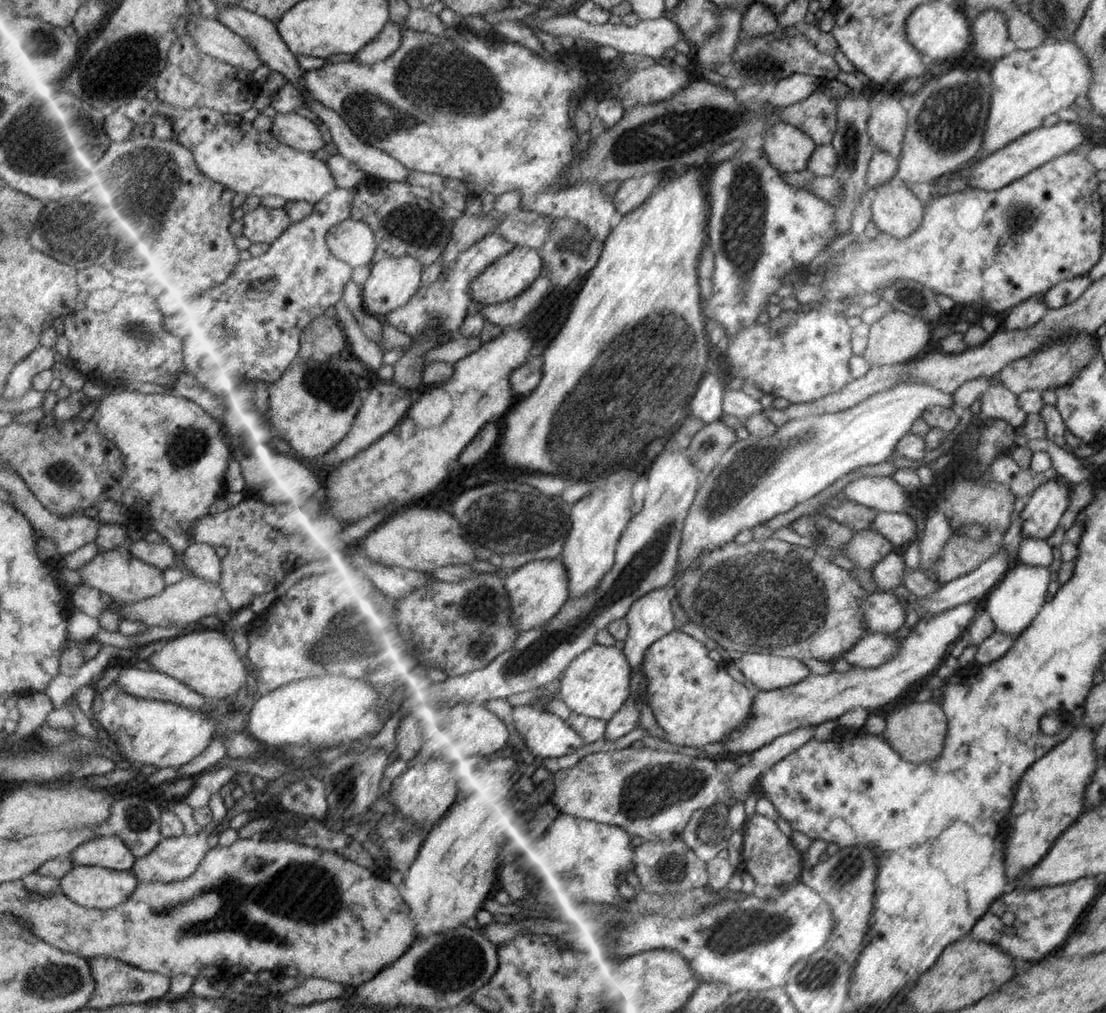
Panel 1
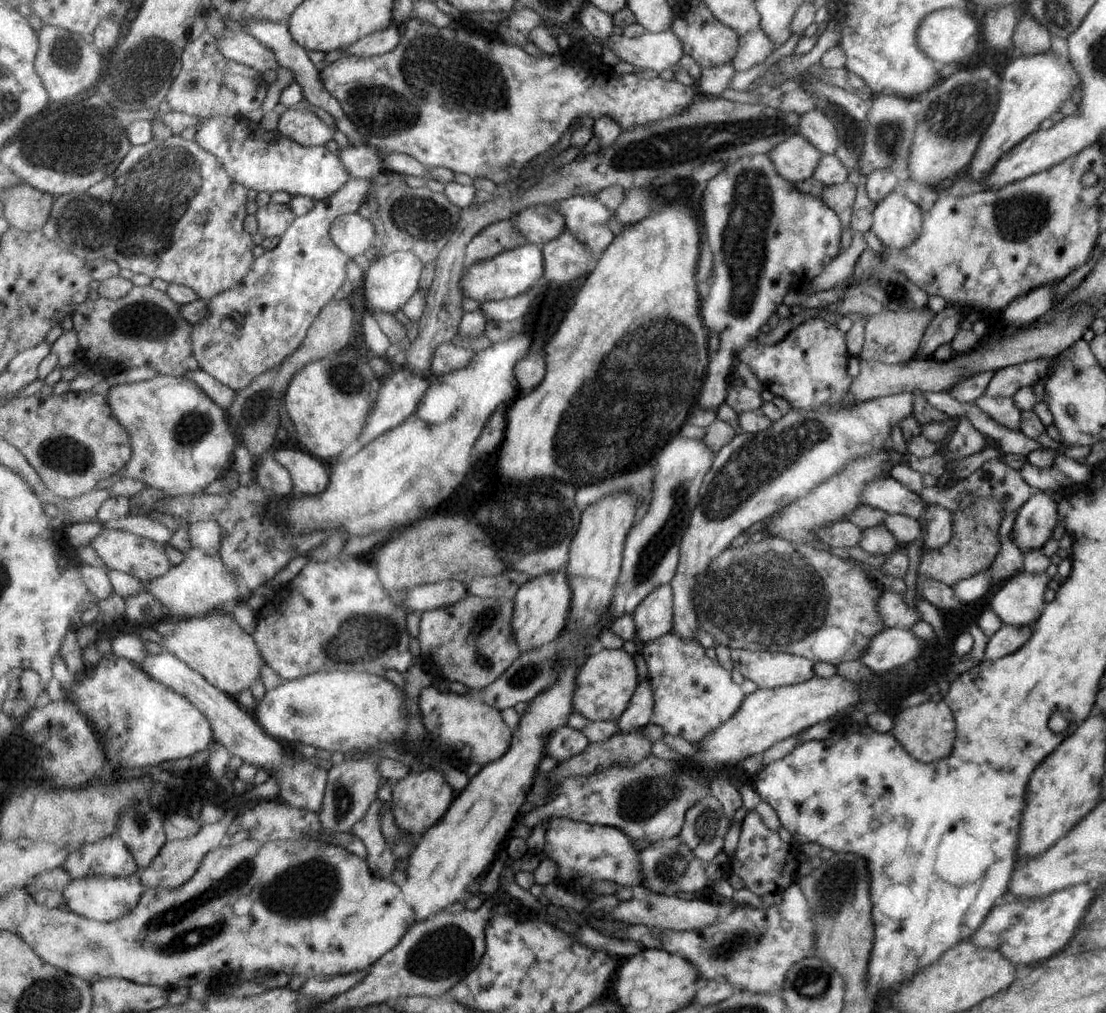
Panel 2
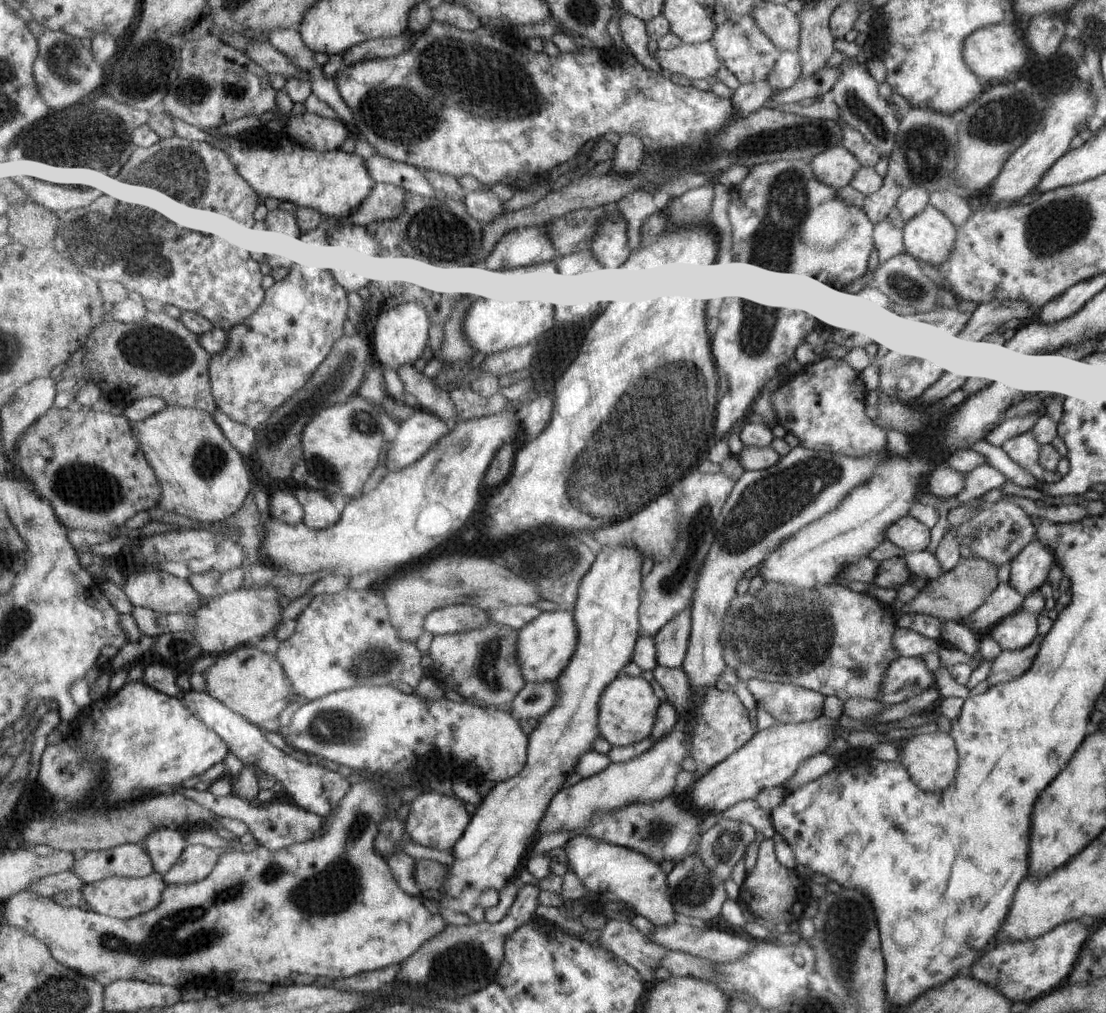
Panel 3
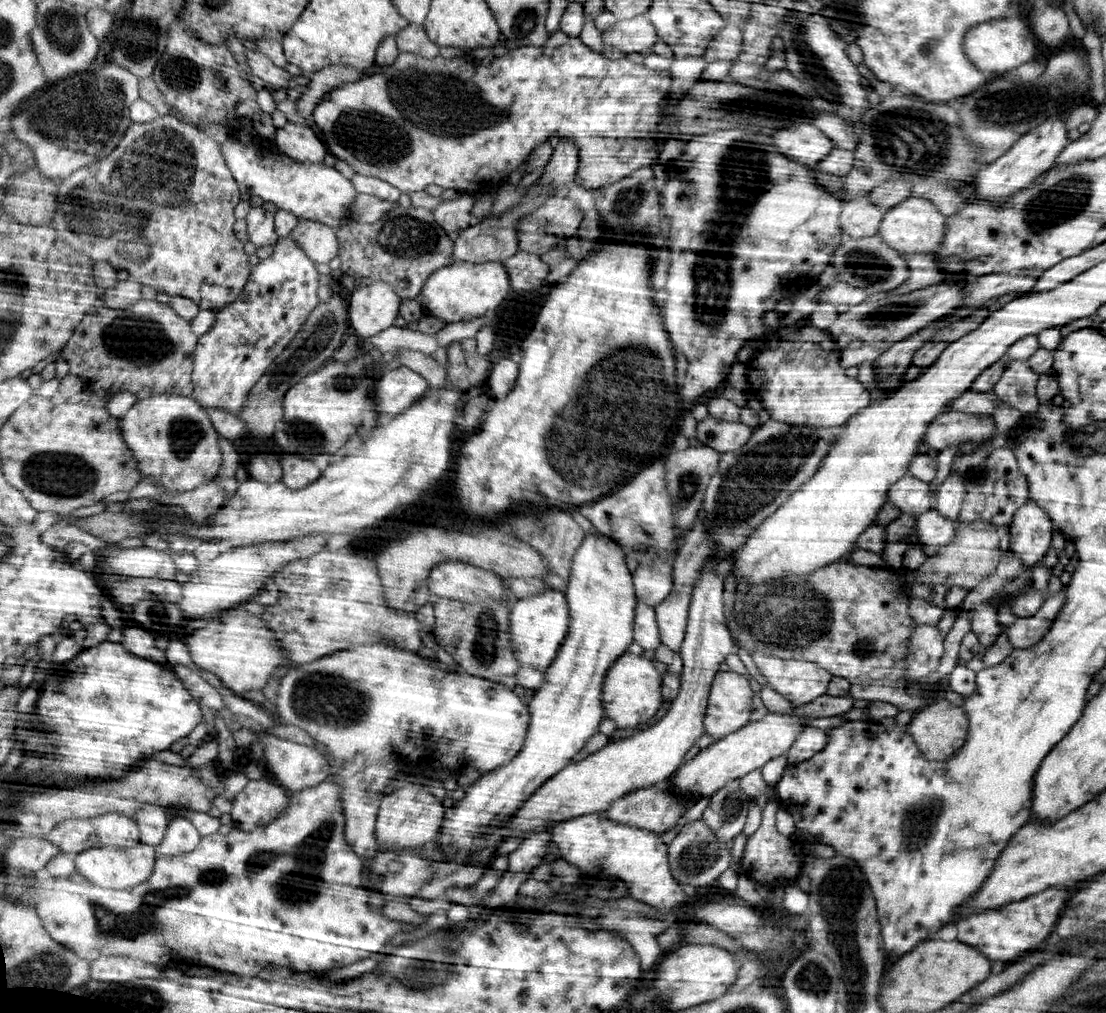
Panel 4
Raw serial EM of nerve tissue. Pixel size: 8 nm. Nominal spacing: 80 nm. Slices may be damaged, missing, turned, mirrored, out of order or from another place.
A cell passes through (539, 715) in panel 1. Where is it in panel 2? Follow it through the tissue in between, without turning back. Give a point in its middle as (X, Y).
(564, 743)

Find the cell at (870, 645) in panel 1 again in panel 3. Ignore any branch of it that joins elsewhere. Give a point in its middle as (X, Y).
(893, 689)

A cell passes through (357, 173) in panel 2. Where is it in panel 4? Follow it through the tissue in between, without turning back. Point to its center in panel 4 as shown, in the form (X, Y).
(365, 185)

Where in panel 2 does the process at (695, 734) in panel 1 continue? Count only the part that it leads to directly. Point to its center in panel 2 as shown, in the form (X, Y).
(693, 697)

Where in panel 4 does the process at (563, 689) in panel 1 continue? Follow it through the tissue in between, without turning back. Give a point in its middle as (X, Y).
(633, 691)

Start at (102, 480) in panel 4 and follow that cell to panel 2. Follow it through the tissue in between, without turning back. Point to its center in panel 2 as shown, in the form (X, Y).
(70, 437)

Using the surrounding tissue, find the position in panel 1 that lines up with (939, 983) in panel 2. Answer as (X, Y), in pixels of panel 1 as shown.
(937, 980)

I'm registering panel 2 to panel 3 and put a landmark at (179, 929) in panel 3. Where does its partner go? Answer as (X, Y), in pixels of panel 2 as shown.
(165, 930)

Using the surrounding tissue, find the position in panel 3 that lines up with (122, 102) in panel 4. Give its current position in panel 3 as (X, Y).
(129, 130)

